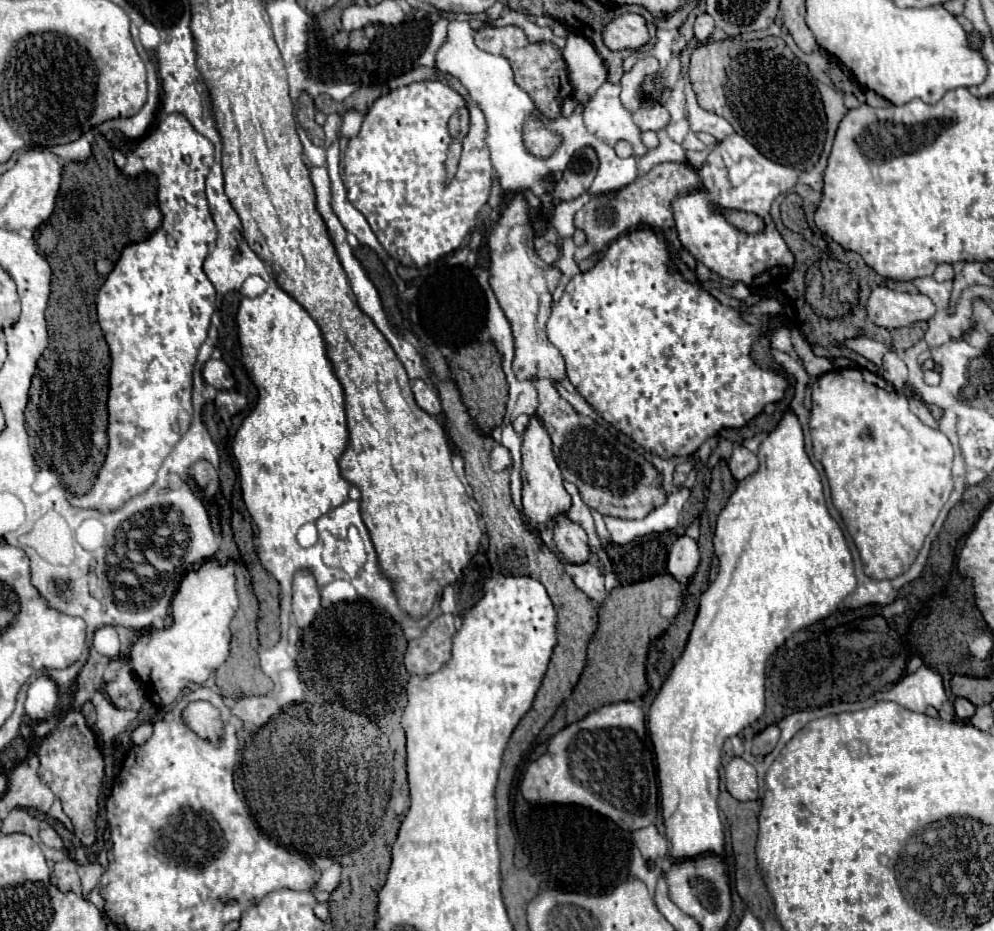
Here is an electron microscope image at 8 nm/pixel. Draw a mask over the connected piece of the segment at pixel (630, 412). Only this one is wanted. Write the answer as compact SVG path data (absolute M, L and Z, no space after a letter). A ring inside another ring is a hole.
M635 230L631 234L625 234L617 238L609 246L609 256L599 260L589 272L581 272L569 280L565 286L563 296L551 304L551 316L547 322L547 336L553 342L553 346L563 354L567 364L567 374L571 384L577 388L577 392L617 430L631 436L637 444L641 444L645 450L659 454L661 458L671 456L691 456L697 452L697 448L711 436L715 436L721 428L739 428L745 426L751 418L755 418L769 402L777 402L783 398L785 390L789 388L789 378L777 372L761 370L753 358L751 358L751 346L759 338L759 330L747 322L743 322L741 314L715 300L709 292L699 288L697 284L689 284L683 280L681 274L671 274L667 268L667 248L659 240L659 236L653 230Z

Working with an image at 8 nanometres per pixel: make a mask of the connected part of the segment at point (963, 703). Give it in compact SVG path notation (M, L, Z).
M955 698L955 714L961 718L961 720L969 720L973 714L975 714L975 706L967 700L967 698Z

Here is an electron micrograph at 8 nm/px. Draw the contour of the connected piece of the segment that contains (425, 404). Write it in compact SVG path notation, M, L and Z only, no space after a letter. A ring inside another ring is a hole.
M417 378L417 380L413 380L411 388L413 388L413 394L415 394L417 404L419 404L427 414L435 416L435 414L441 412L441 400L439 400L439 396L433 392L433 388L431 388L429 384L425 384L423 380Z

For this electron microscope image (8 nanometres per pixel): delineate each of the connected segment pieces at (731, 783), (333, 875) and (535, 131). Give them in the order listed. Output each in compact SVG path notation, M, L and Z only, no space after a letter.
M733 758L725 766L725 786L737 800L757 800L757 772L743 758Z
M335 862L331 868L327 868L327 870L321 874L319 882L315 884L315 890L333 892L333 890L337 888L337 884L339 884L339 874L341 874L341 866Z
M529 118L525 122L523 138L525 138L525 146L535 156L541 156L541 158L547 158L561 144L561 138L549 132L547 128L543 128L543 124L537 118Z

